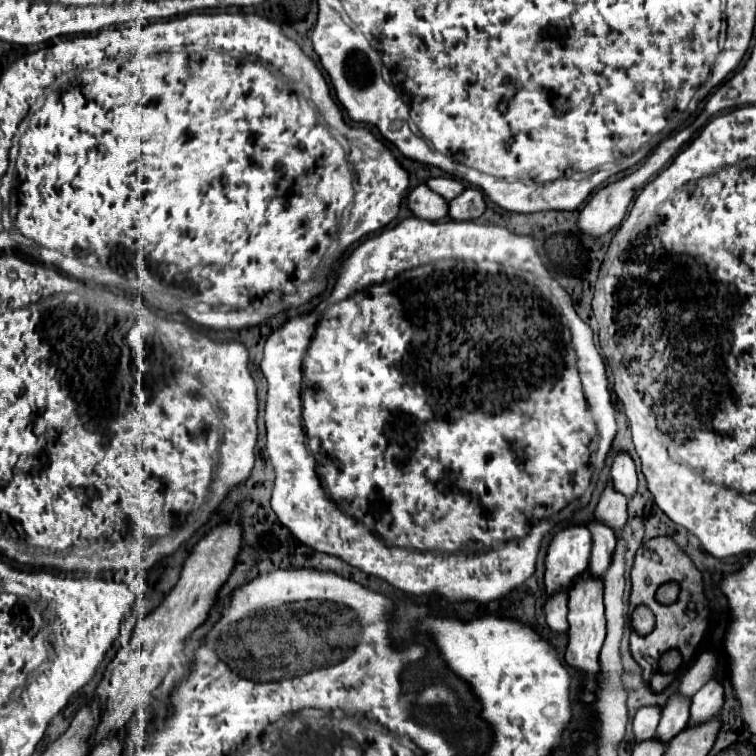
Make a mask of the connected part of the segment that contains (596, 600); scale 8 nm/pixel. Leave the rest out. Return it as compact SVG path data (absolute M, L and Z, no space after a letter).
M585 571L575 577L569 591L569 647L565 661L577 669L583 669L591 675L599 671L599 651L605 641L605 605L603 605L603 581L591 571Z

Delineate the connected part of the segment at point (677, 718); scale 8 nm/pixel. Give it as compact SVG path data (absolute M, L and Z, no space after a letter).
M675 693L669 697L667 705L663 707L663 713L661 713L661 721L659 721L659 727L657 727L657 739L667 743L671 741L683 727L687 727L689 723L689 703L691 699Z

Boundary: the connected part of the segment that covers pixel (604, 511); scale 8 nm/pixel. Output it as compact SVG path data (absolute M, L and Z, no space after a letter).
M607 481L597 509L595 509L595 517L599 521L603 521L605 525L609 525L611 529L623 529L627 523L627 497L619 491L615 491L613 481Z

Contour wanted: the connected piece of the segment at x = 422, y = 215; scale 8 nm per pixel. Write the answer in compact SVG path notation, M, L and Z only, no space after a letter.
M419 185L417 189L413 189L407 199L407 205L415 217L427 221L441 221L449 215L447 201L435 191L431 191L427 185Z

